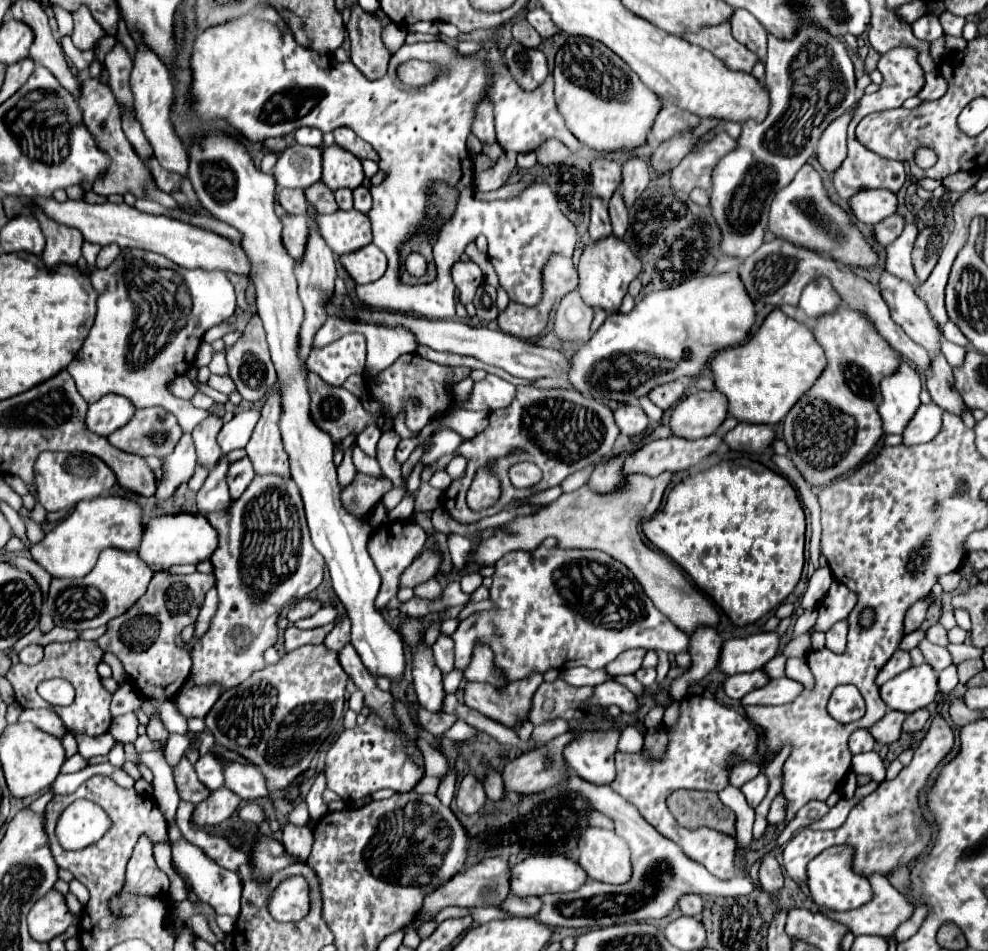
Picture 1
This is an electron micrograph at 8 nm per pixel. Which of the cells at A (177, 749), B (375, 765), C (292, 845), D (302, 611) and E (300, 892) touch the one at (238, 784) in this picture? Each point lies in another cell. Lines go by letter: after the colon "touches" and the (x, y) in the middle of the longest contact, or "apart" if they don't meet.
A: apart
B: apart
C: apart
D: apart
E: apart

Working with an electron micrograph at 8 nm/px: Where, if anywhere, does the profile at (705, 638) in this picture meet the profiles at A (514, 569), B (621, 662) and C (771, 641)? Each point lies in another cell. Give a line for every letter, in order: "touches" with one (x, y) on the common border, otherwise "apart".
A: touches (688, 642)
B: apart
C: touches (719, 654)

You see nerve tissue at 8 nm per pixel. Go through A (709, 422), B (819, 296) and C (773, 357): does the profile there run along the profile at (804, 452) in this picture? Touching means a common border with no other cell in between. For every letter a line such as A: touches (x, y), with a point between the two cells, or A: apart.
A: apart
B: touches (829, 312)
C: touches (817, 376)

